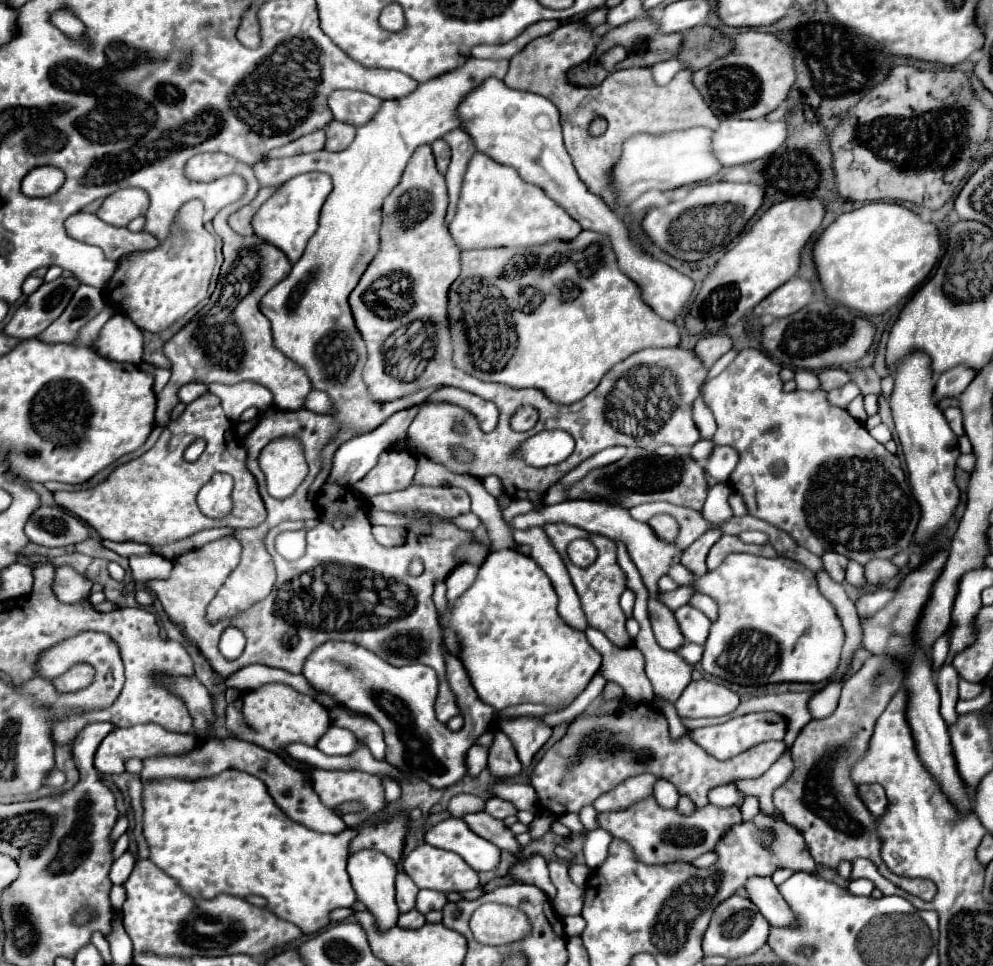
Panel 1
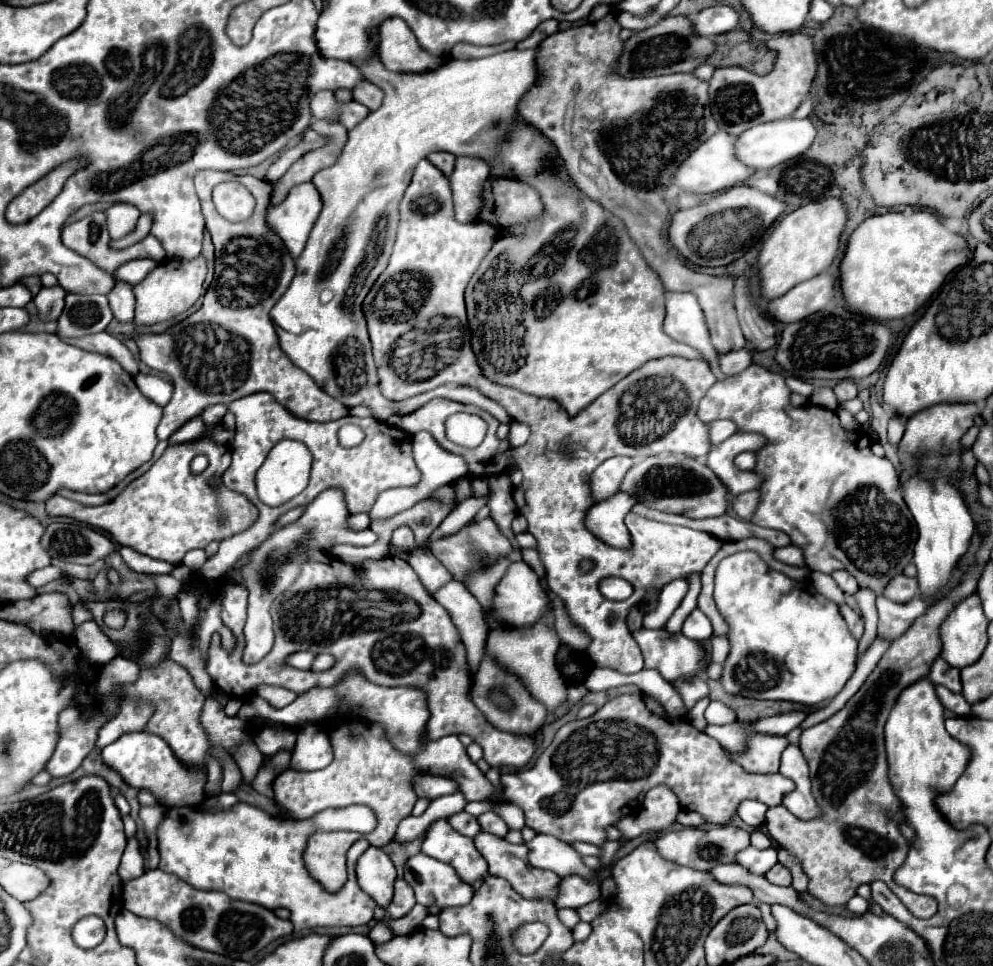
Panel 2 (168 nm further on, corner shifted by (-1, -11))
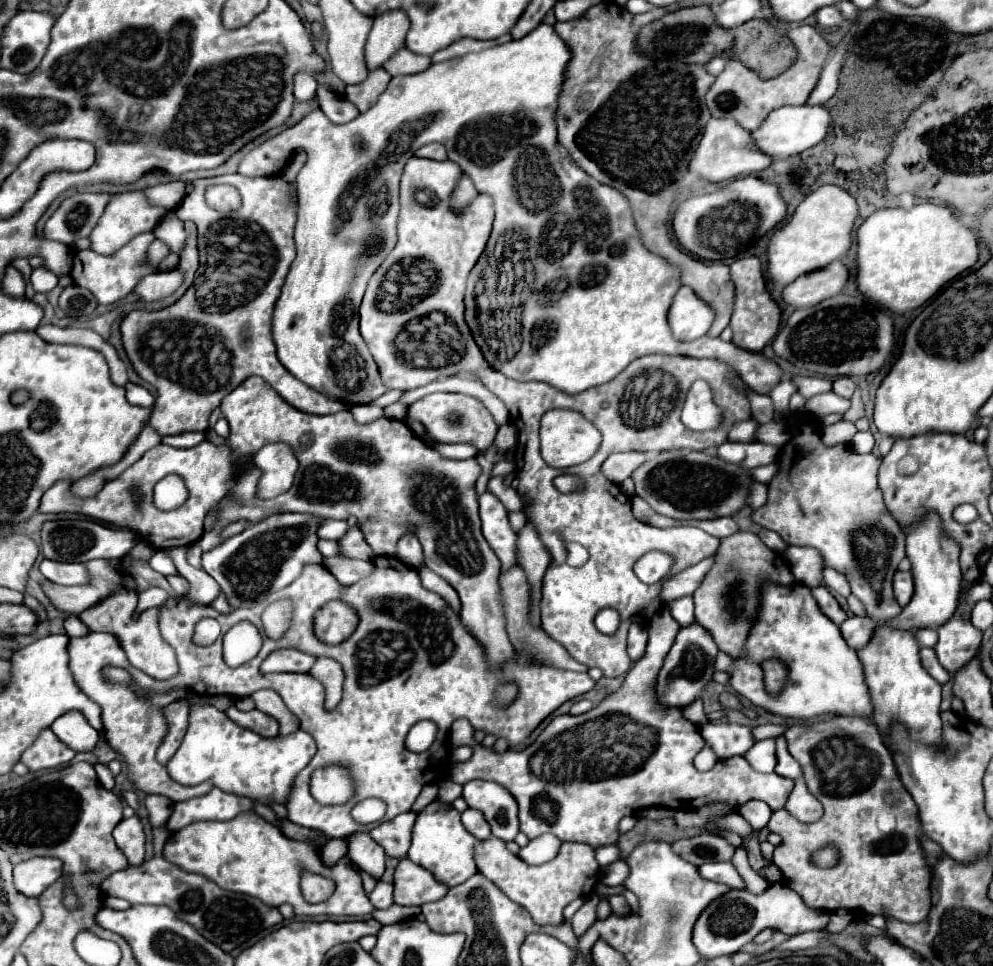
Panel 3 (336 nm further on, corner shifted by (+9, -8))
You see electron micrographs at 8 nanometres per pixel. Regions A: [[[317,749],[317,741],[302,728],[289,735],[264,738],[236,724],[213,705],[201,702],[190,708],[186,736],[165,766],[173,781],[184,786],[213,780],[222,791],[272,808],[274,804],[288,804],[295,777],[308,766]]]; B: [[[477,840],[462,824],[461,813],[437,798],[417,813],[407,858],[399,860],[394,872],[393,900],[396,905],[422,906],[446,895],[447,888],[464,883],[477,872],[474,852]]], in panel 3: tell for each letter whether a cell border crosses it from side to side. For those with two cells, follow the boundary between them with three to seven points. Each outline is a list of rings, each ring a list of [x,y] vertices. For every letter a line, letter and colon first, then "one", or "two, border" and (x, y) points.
A: one
B: two, border (406, 858), (425, 868), (447, 887)

